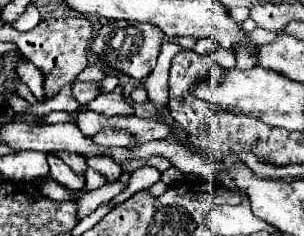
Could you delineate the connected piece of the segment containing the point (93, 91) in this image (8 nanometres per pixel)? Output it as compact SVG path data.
M89 82L73 84L73 96L79 102L91 102L93 98L99 96L99 90L101 90L101 82L95 82L95 84L89 84Z

